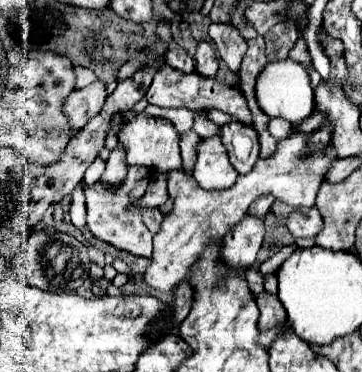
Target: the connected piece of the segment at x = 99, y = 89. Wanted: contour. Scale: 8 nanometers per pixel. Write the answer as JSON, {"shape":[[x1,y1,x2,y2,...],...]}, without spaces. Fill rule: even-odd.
{"shape":[[94,81,90,85,86,85,84,89,76,89,74,93,70,93,70,97,66,97,66,105,62,109,62,113,66,113,68,121,70,121,70,133,78,133,78,129,82,129,82,125,86,125,86,121,90,121,90,117,96,117,96,113,100,113,104,101,106,101,106,87,102,81]]}

